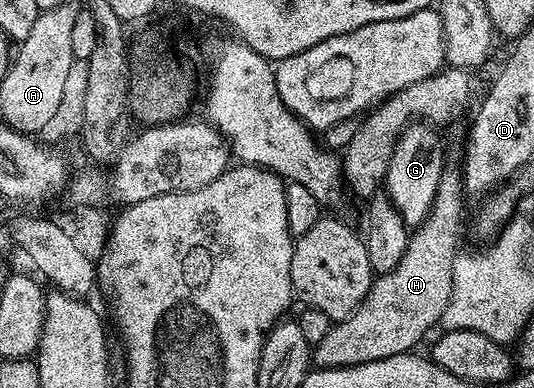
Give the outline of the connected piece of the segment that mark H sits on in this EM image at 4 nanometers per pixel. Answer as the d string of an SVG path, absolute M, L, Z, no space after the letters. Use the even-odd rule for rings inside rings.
M446 163L439 178L438 192L435 194L430 212L415 231L410 235L407 250L403 250L403 258L399 258L399 266L390 272L382 272L374 279L367 290L367 298L345 320L338 320L323 334L323 338L312 349L311 360L317 368L346 368L359 366L363 362L379 362L379 358L395 358L404 352L413 352L416 344L434 327L440 325L443 310L447 310L447 302L451 302L451 286L453 285L453 267L459 255L457 243L461 240L461 214L465 204L463 197L464 181L461 169L455 163Z

